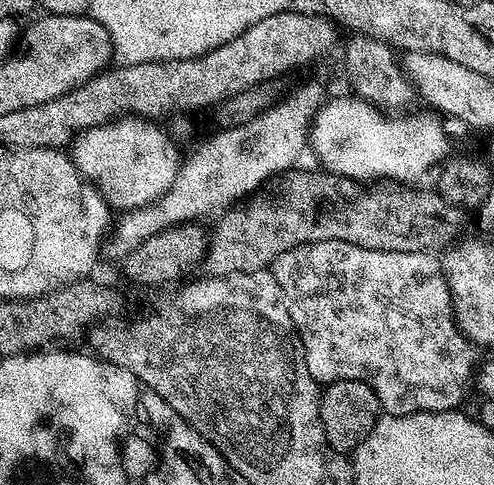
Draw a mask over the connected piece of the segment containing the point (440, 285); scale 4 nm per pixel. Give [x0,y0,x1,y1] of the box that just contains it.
[273,241,476,417]

